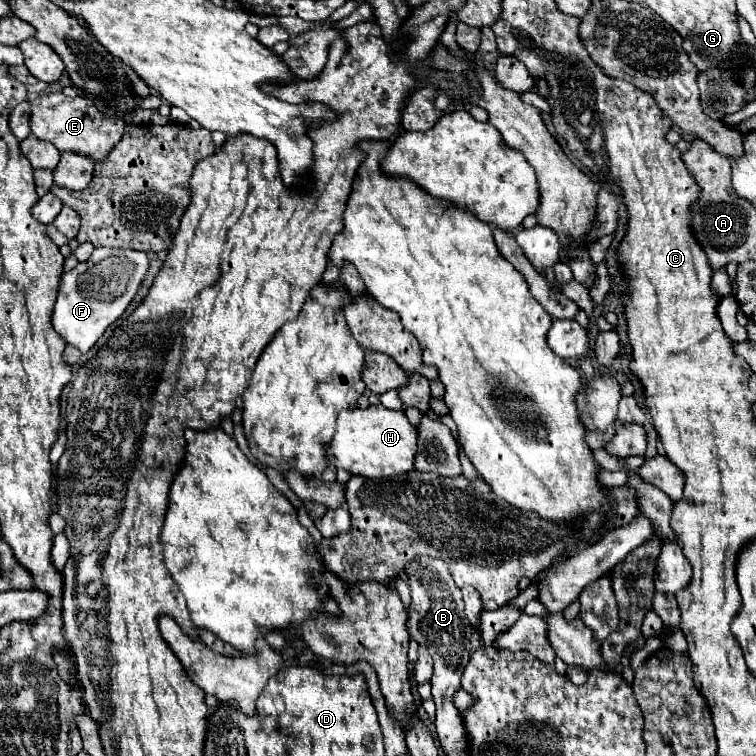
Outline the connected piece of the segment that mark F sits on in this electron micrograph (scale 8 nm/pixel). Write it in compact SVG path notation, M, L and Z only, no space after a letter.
M96 248L90 260L78 264L70 272L64 272L56 308L52 314L54 330L70 346L86 354L106 332L106 328L124 314L128 304L136 296L146 276L146 270L148 270L148 256L144 252Z

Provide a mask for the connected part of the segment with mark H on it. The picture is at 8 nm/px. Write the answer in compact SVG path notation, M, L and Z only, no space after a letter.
M382 404L366 410L352 410L338 414L338 428L328 446L328 460L348 474L366 478L390 478L414 470L414 456L418 454L416 426L408 422L404 410L390 410Z

